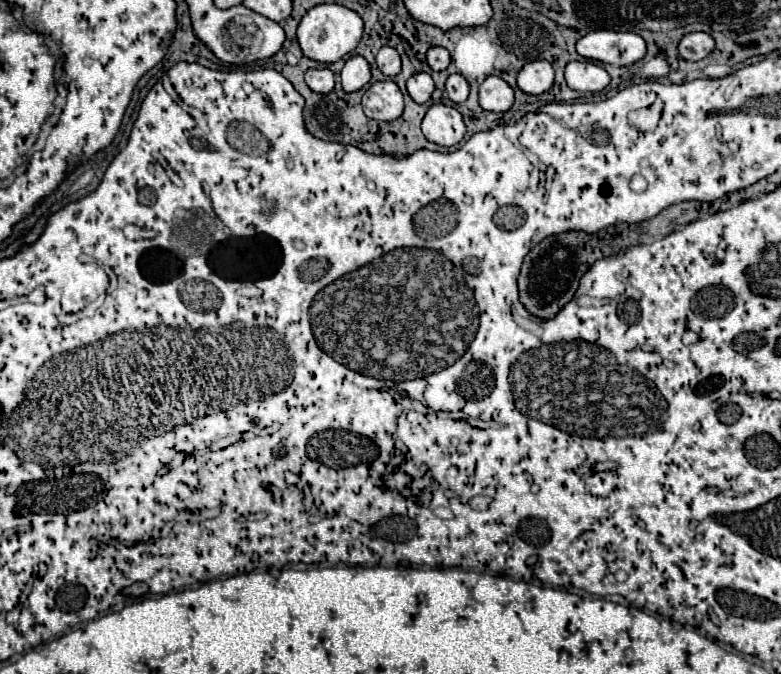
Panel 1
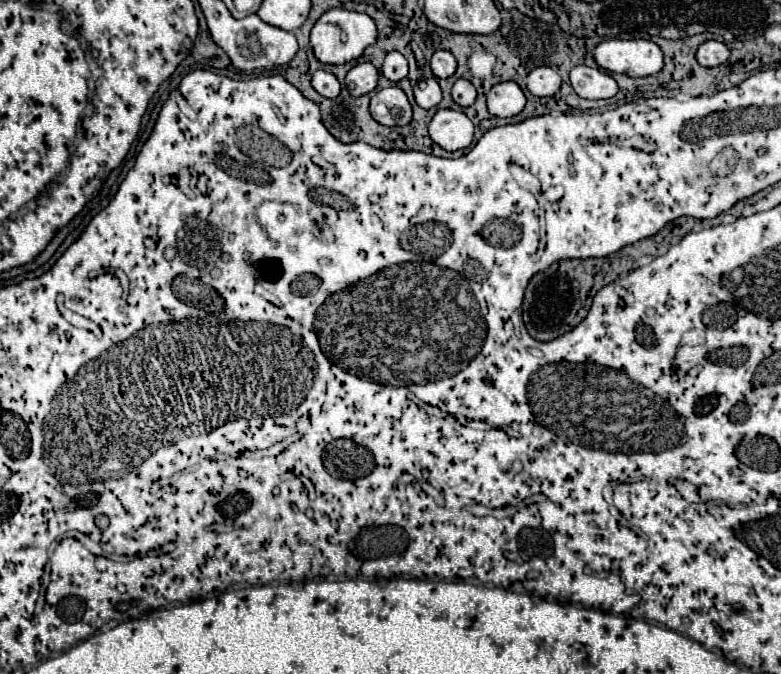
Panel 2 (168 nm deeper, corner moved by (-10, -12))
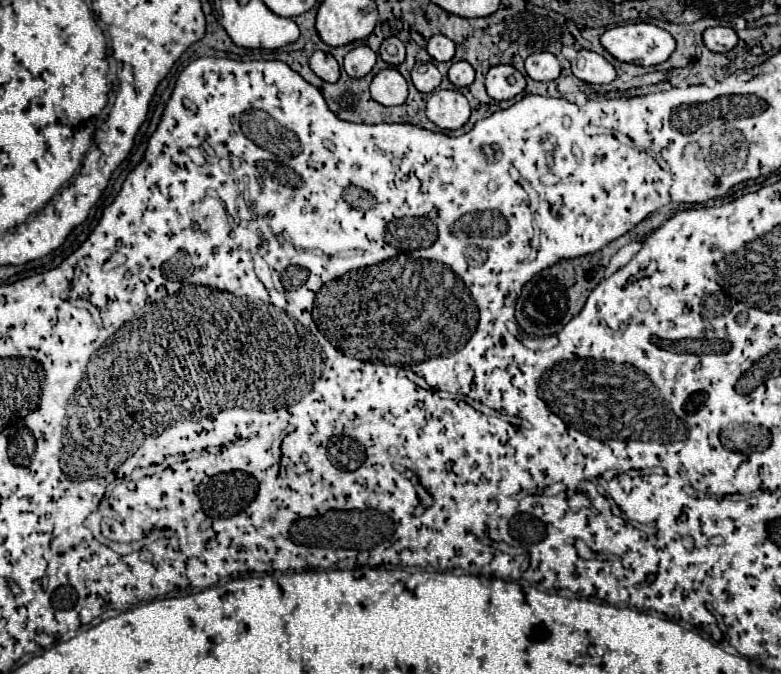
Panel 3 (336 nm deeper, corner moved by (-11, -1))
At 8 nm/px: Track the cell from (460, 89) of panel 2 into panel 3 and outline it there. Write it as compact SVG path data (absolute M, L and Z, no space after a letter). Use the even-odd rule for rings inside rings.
M457 61L451 65L449 69L449 81L455 85L455 87L467 87L473 83L475 79L475 71L473 67L467 63L467 61Z

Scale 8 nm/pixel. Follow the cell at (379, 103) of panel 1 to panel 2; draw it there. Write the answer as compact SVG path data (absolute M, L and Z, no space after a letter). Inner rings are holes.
M398 86L378 90L370 100L370 114L384 126L406 126L412 120L412 108Z

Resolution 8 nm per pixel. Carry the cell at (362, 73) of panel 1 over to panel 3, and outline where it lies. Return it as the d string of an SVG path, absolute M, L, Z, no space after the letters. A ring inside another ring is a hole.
M359 45L345 55L345 65L343 67L345 67L349 77L361 79L375 67L375 59L377 59L377 55L367 45Z

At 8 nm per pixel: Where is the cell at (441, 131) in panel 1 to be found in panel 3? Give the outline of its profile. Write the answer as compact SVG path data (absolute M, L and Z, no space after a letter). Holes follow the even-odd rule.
M433 91L427 99L427 117L441 129L461 129L471 115L467 99L459 91Z

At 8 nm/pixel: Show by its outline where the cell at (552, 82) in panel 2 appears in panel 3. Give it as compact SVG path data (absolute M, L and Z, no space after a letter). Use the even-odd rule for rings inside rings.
M539 53L527 57L525 71L533 81L551 81L559 77L561 65L553 53Z

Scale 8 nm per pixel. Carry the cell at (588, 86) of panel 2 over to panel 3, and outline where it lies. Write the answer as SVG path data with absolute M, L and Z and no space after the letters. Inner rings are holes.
M581 49L571 63L573 75L585 83L611 83L615 81L615 67L601 55Z

